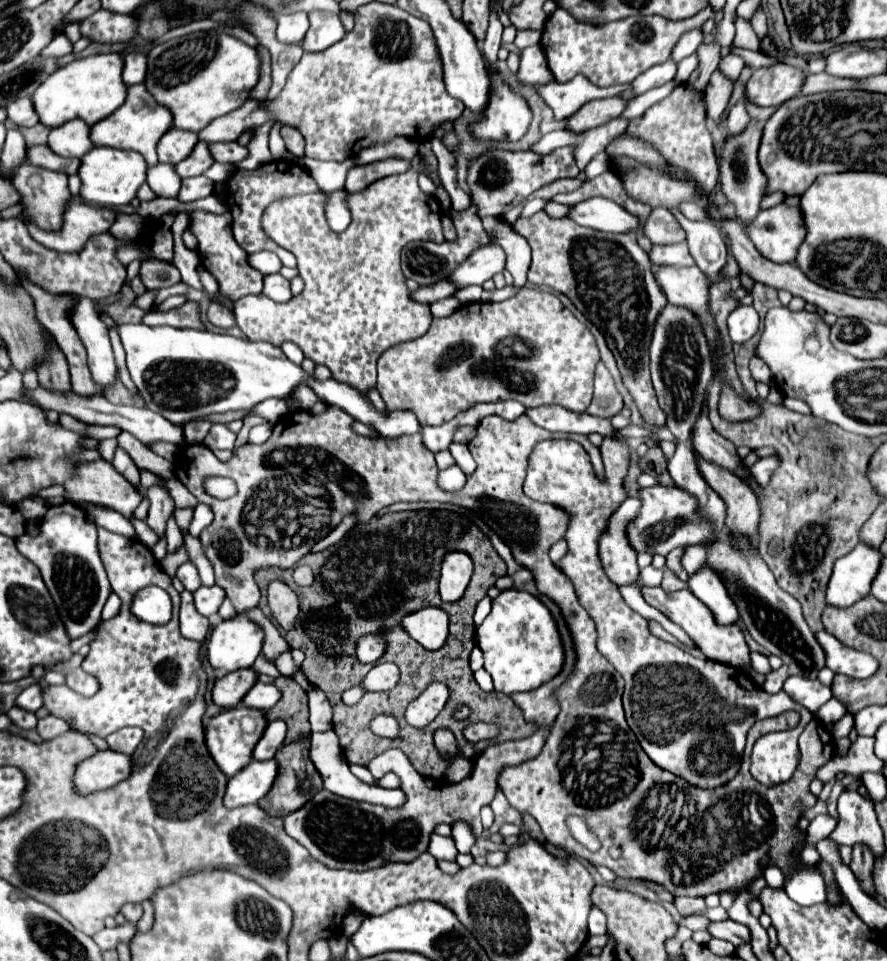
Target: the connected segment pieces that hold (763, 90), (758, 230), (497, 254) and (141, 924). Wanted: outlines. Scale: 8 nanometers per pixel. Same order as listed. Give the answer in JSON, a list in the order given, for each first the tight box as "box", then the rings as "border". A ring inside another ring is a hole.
[{"box":[747,64,807,106],"border":[[[773,64],[773,66],[759,68],[753,72],[753,76],[747,82],[747,98],[757,106],[781,106],[785,100],[801,94],[801,86],[805,82],[805,76],[807,74],[801,68],[787,66],[787,64]]]},{"box":[745,202,807,264],"border":[[[783,202],[769,210],[761,210],[745,232],[765,258],[779,264],[793,264],[797,248],[807,236],[801,208]]]},{"box":[449,244,505,290],"border":[[[487,244],[473,252],[465,262],[461,262],[451,274],[449,282],[455,290],[461,290],[471,284],[483,284],[485,280],[493,278],[495,274],[505,270],[505,252],[497,244]]]},{"box":[137,899,154,932],"border":[[[151,899],[144,900],[141,904],[144,913],[137,923],[137,931],[146,932],[152,927],[154,921],[154,908]]]}]

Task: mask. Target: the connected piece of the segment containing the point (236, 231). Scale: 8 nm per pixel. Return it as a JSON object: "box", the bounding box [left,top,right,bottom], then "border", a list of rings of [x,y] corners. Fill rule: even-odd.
{"box":[225,160,319,268],"border":[[[273,160],[273,162],[269,162],[269,164],[265,164],[265,166],[257,168],[257,170],[235,170],[225,180],[225,188],[227,188],[225,204],[229,206],[231,216],[233,216],[233,224],[231,226],[233,226],[233,236],[235,236],[237,244],[247,254],[261,252],[261,250],[271,250],[271,252],[275,252],[281,258],[283,266],[297,268],[295,256],[289,250],[285,250],[285,248],[277,248],[277,244],[265,236],[265,232],[261,230],[261,214],[273,200],[279,200],[279,198],[285,198],[285,196],[319,192],[319,186],[315,184],[315,180],[295,162]]]}

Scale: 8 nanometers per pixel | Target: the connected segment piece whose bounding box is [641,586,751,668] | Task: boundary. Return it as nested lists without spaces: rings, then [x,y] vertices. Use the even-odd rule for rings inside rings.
[[[643,586],[641,594],[643,594],[643,598],[645,598],[647,604],[659,608],[669,620],[673,620],[675,624],[679,624],[691,636],[691,640],[705,652],[705,656],[709,660],[715,660],[715,662],[721,662],[721,664],[729,664],[729,666],[739,666],[739,668],[751,666],[749,646],[747,646],[747,642],[743,638],[743,632],[741,632],[739,624],[737,622],[735,624],[727,624],[727,626],[717,624],[713,612],[699,598],[695,598],[691,590],[679,590],[679,592],[673,592],[669,596],[659,586],[655,586],[655,588]]]

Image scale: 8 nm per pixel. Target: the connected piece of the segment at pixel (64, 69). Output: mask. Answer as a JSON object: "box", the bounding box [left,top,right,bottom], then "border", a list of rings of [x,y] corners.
{"box":[33,54,127,128],"border":[[[95,54],[87,58],[77,58],[61,66],[53,76],[49,76],[33,94],[35,112],[41,124],[57,128],[73,118],[85,120],[89,126],[107,118],[115,112],[127,98],[127,86],[121,80],[123,58],[119,54]]]}

